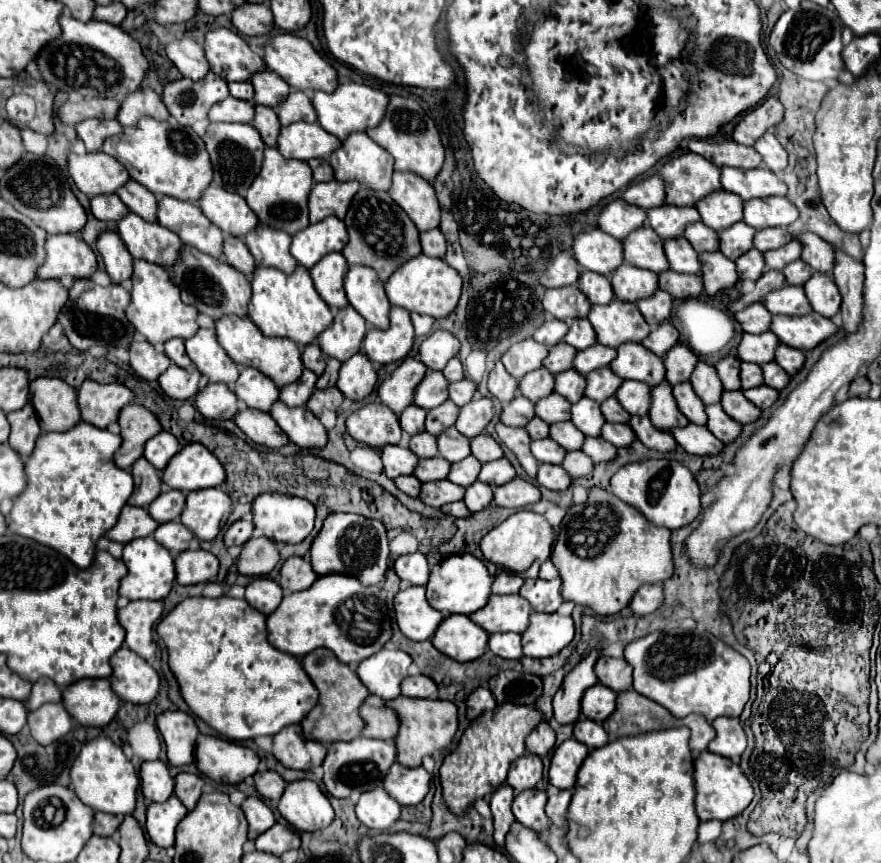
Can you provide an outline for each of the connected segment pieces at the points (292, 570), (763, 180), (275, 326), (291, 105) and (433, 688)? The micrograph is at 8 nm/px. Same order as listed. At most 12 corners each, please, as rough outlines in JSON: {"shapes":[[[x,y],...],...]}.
{"shapes":[[[290,556],[280,570],[284,592],[306,590],[318,574],[310,558]],[[720,168],[726,192],[742,200],[786,196],[768,168]],[[256,266],[248,318],[270,338],[314,342],[332,322],[304,266]],[[292,90],[276,108],[282,126],[316,122],[308,94]],[[418,674],[402,682],[402,694],[436,698],[432,678]]]}

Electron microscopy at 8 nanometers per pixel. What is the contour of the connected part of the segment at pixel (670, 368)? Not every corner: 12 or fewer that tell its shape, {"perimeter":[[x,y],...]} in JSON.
{"perimeter":[[674,344],[666,356],[666,380],[690,378],[696,354]]}

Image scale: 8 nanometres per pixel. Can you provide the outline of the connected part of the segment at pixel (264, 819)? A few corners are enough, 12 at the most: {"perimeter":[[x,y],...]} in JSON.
{"perimeter":[[248,796],[242,810],[256,840],[276,822],[274,812],[260,796]]}

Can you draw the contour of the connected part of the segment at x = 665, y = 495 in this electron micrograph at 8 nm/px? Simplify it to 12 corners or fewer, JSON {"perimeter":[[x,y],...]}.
{"perimeter":[[678,460],[622,466],[612,492],[658,526],[678,530],[702,510]]}

